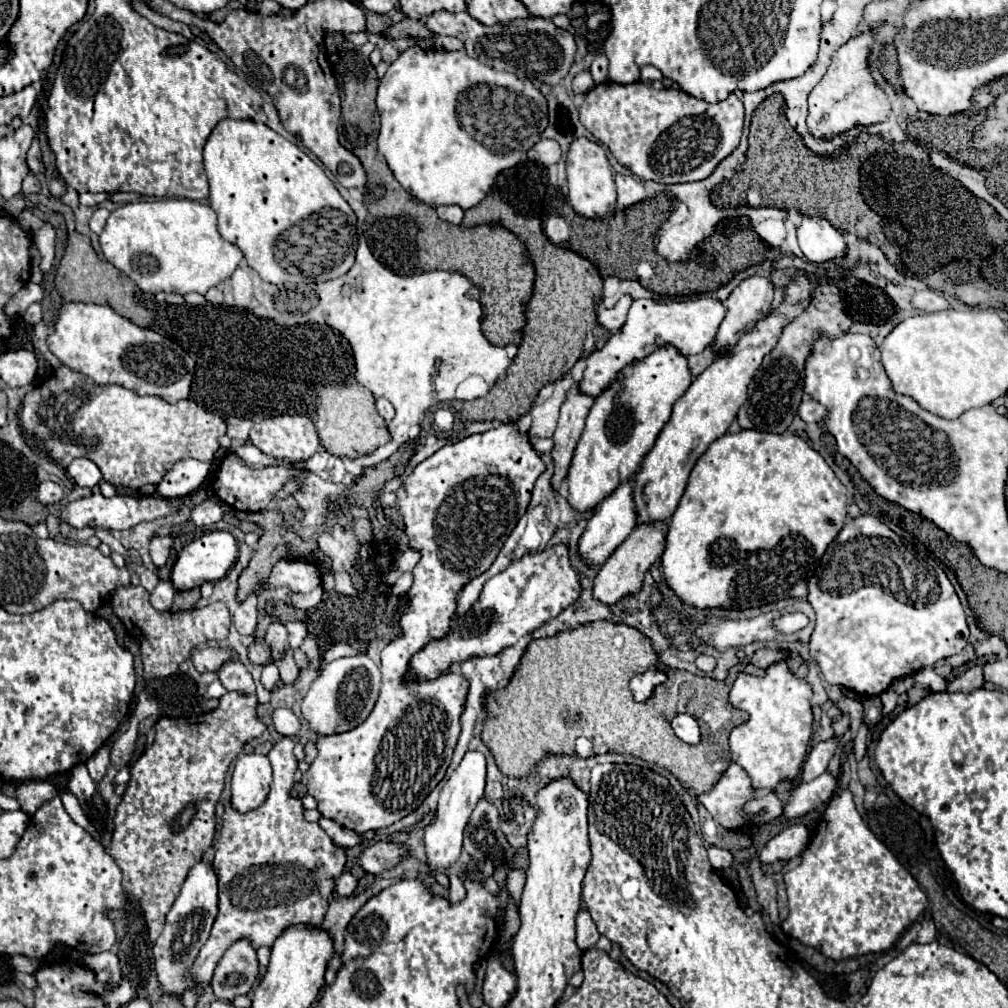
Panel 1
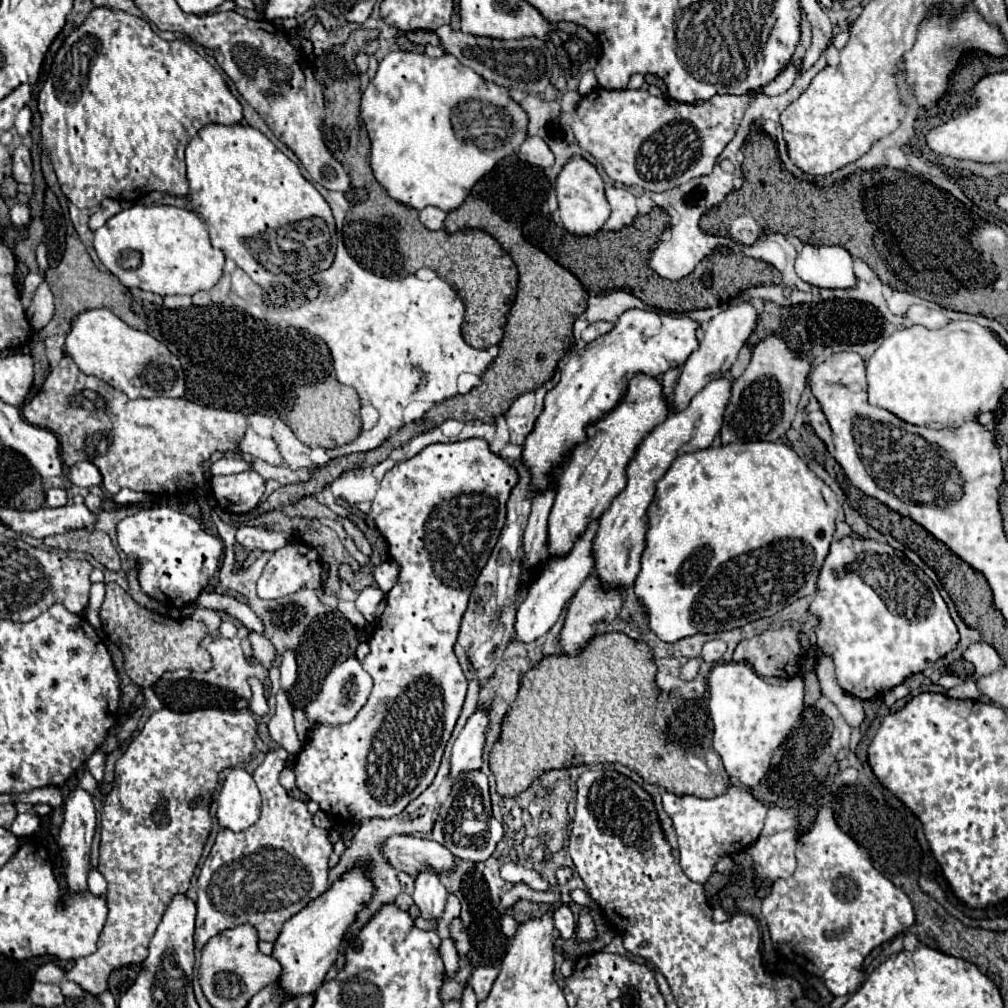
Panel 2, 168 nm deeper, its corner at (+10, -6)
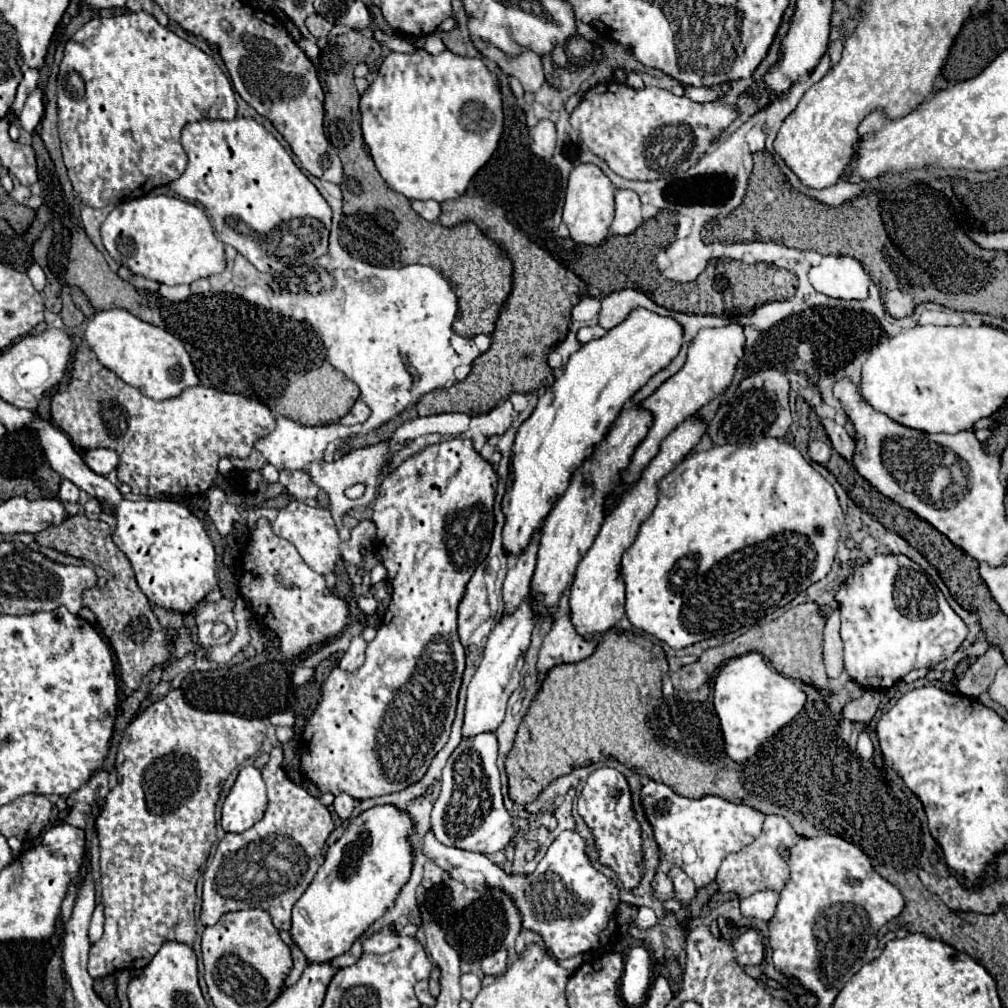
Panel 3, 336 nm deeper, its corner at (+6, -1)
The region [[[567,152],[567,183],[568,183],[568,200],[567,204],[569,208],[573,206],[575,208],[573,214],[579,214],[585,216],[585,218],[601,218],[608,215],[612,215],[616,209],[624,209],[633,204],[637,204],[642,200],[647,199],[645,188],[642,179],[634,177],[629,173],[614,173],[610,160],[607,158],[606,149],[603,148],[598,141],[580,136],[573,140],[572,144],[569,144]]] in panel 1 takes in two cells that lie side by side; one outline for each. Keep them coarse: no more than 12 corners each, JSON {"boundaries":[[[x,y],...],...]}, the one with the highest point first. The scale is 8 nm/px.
{"boundaries":[[[580,136],[569,144],[569,208],[585,218],[616,211],[606,149]],[[614,173],[616,209],[647,199],[642,179]]]}

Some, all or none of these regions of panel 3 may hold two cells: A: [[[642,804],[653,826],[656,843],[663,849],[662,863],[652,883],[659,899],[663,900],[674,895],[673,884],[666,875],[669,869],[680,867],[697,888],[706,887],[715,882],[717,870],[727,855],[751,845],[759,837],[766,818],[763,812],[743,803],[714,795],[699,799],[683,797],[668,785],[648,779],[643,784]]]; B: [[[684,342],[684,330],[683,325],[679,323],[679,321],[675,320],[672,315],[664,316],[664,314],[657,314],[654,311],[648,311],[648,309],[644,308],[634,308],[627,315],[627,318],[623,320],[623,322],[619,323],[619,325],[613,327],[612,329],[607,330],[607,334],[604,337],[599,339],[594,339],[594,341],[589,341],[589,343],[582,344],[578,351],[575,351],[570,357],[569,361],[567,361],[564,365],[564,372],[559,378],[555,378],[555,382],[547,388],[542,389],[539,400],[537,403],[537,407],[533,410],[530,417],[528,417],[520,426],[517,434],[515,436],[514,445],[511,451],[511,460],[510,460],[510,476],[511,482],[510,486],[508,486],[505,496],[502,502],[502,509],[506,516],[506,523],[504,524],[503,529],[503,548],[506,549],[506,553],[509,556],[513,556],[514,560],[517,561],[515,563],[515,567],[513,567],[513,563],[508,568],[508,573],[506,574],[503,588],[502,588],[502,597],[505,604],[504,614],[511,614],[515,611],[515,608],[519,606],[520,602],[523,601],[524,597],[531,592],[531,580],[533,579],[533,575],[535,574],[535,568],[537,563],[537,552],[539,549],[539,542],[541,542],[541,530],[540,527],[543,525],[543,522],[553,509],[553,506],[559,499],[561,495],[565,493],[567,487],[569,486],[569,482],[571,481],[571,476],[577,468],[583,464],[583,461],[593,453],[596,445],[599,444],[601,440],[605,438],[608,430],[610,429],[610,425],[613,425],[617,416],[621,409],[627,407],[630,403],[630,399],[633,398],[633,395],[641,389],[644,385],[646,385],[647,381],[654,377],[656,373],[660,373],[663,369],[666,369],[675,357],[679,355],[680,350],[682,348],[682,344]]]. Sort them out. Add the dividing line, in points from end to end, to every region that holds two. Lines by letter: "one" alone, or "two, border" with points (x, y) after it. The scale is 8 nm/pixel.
A: one
B: two, border (539, 529), (530, 536), (528, 543), (514, 557)

